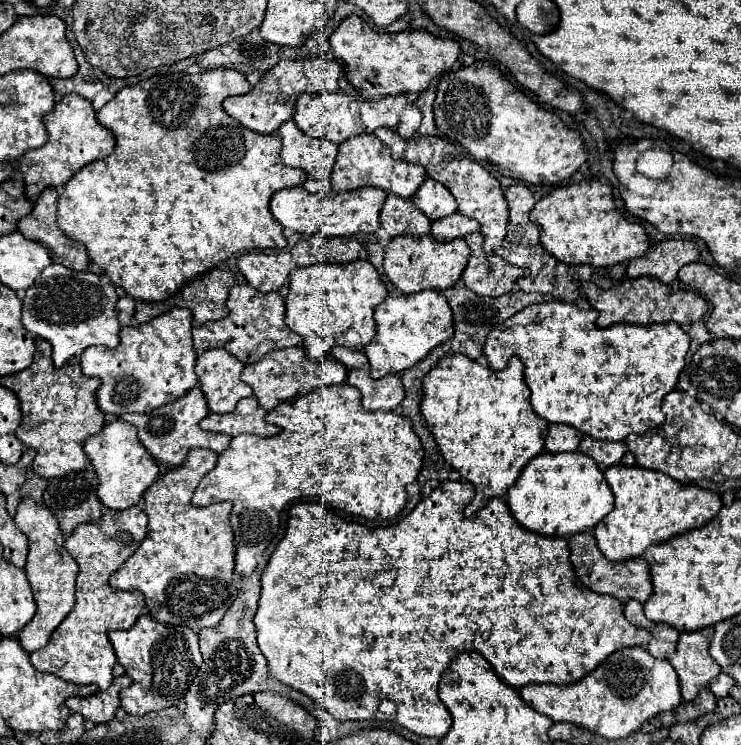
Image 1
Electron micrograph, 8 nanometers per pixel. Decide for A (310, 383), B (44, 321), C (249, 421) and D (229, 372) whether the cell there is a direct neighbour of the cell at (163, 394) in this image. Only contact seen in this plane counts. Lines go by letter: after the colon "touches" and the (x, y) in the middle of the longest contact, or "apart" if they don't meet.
A: apart
B: touches (103, 345)
C: apart
D: touches (195, 367)

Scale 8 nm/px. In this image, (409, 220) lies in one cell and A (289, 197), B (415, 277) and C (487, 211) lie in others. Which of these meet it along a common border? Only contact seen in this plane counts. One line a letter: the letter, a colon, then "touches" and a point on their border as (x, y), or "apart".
A: touches (381, 209)
B: touches (410, 234)
C: apart

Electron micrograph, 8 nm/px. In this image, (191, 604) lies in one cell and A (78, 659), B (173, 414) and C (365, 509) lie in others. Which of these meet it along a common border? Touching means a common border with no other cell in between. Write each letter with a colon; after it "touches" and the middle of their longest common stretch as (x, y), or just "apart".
A: touches (127, 559)
B: touches (194, 448)
C: touches (215, 503)

